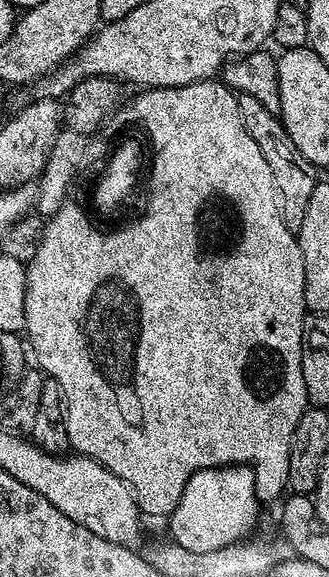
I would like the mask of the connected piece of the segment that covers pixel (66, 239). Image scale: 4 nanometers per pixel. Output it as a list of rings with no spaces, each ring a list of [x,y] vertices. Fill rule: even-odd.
[[[222,80],[194,81],[168,89],[144,88],[138,96],[135,116],[146,118],[151,129],[163,129],[155,145],[159,145],[159,149],[168,149],[171,153],[157,179],[157,191],[154,192],[150,212],[138,224],[122,229],[122,232],[106,234],[95,233],[95,229],[88,225],[88,218],[84,219],[82,213],[74,207],[61,206],[55,214],[46,218],[36,254],[25,265],[25,337],[27,333],[26,340],[29,342],[34,364],[36,361],[47,372],[46,376],[50,380],[61,383],[70,448],[78,456],[93,459],[113,471],[117,479],[130,487],[144,514],[152,513],[155,517],[166,518],[177,507],[181,491],[185,491],[185,483],[189,483],[191,476],[202,469],[220,469],[223,465],[250,465],[255,473],[255,493],[260,502],[278,502],[287,489],[289,451],[293,435],[297,431],[301,415],[309,407],[305,375],[301,371],[303,318],[309,310],[305,303],[305,259],[301,259],[299,238],[289,231],[289,227],[285,227],[285,219],[279,210],[279,194],[275,192],[269,163],[265,163],[261,147],[253,143],[253,135],[249,135],[249,131],[245,131],[245,123],[241,123],[238,96]],[[212,191],[230,194],[231,200],[239,205],[243,214],[247,231],[243,244],[239,245],[239,251],[231,253],[231,257],[203,257],[195,243],[195,209],[198,208],[199,201],[203,201],[203,197],[207,197]]]

